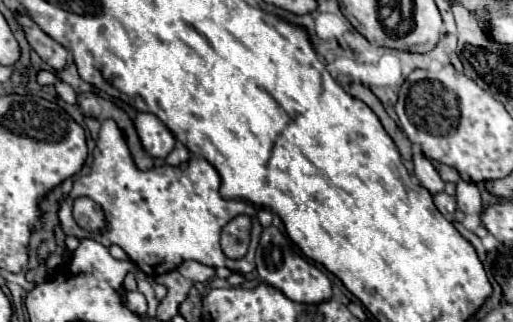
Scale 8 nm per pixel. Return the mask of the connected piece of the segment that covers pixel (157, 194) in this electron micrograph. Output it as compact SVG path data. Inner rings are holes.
M115 120L101 122L101 132L97 146L93 150L93 166L87 176L73 182L73 190L67 198L59 202L59 224L67 236L91 238L107 248L111 244L121 246L131 262L147 276L159 276L177 270L185 260L197 260L205 266L217 268L225 266L231 272L247 274L255 268L255 248L263 226L257 220L257 210L245 200L223 200L219 194L221 178L217 170L201 156L191 156L187 168L175 168L169 164L155 166L141 172L131 158L129 146L123 132ZM79 196L89 196L103 206L109 230L103 234L93 234L79 228L71 216L73 200ZM245 214L251 218L251 244L249 252L241 260L231 260L221 252L219 234L221 228L235 216Z

